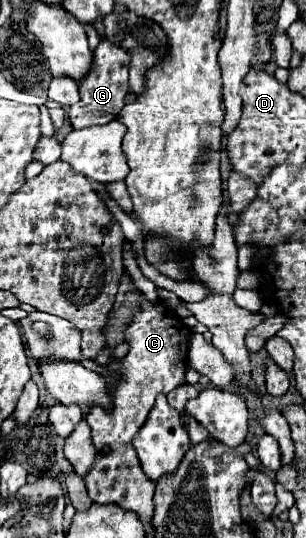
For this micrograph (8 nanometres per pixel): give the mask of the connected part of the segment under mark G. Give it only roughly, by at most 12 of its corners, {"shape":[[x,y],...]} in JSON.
{"shape":[[95,49],[69,107],[73,129],[117,119],[129,93],[127,51]]}

